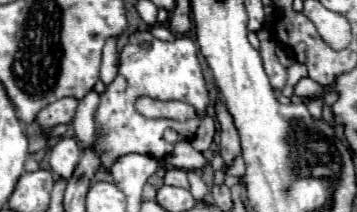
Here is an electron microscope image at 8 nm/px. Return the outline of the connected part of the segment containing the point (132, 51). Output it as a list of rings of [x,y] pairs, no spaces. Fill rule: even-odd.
[[[134,32],[128,44],[122,48],[120,66],[116,80],[100,96],[100,106],[96,110],[96,134],[98,148],[110,158],[116,160],[122,154],[148,154],[152,158],[162,158],[172,150],[172,144],[164,140],[164,130],[172,128],[178,132],[178,140],[190,140],[200,124],[208,106],[206,80],[198,62],[198,48],[190,36],[178,36],[174,42],[162,42],[150,32]],[[142,96],[154,100],[182,100],[192,104],[198,110],[198,118],[176,122],[170,118],[146,118],[136,112],[134,102]]]

